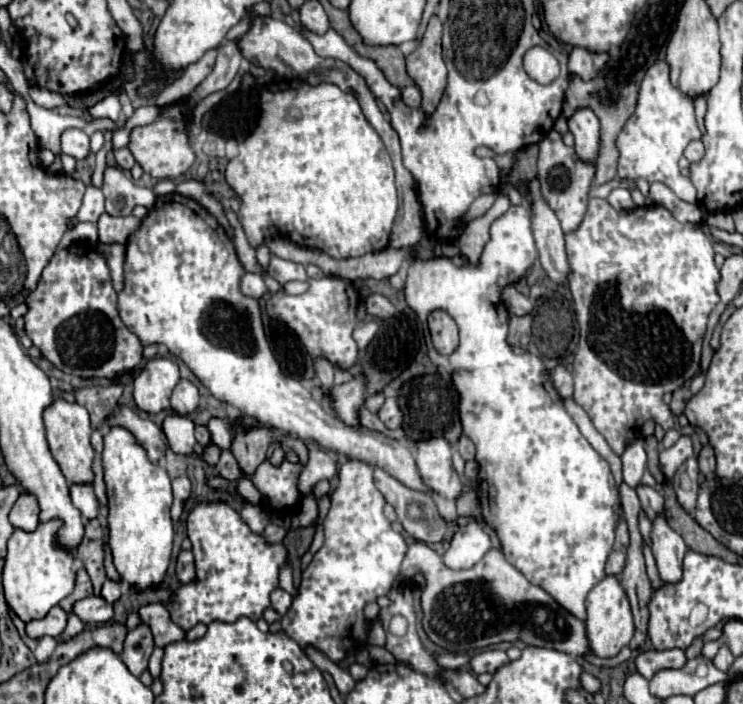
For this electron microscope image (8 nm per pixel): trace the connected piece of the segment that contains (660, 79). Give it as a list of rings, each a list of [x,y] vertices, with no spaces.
[[[656,62],[648,68],[638,94],[638,104],[630,120],[624,124],[618,136],[618,178],[626,178],[634,182],[636,178],[644,178],[646,182],[662,182],[666,184],[680,200],[696,202],[694,184],[680,174],[678,160],[684,148],[702,136],[696,118],[694,118],[694,102],[676,90],[668,78],[668,64]]]

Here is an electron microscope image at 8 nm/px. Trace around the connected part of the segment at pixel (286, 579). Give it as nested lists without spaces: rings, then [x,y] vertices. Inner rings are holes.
[[[288,564],[282,566],[282,572],[280,572],[280,586],[282,586],[286,592],[290,592],[292,596],[296,594],[296,588],[292,586],[292,568],[290,568]]]

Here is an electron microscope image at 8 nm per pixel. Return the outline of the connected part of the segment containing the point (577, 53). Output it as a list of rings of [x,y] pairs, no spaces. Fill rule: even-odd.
[[[574,48],[570,52],[568,68],[570,68],[570,74],[582,76],[582,80],[590,80],[590,76],[594,76],[594,72],[598,72],[598,68],[606,64],[606,60],[610,60],[608,54],[590,54],[584,48]]]

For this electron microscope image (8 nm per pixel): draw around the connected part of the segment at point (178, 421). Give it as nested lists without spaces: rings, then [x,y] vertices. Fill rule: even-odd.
[[[180,414],[166,416],[162,422],[162,430],[166,434],[172,452],[192,454],[196,438],[194,438],[194,422],[188,416],[180,416]]]

